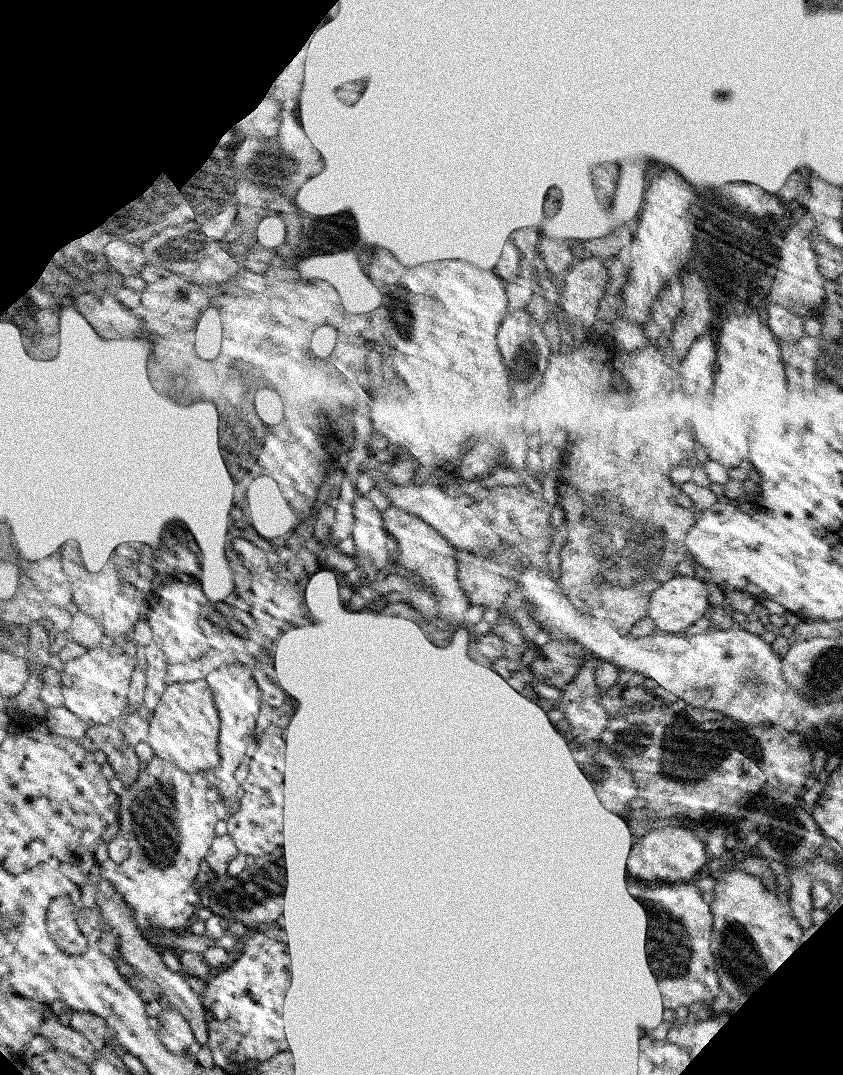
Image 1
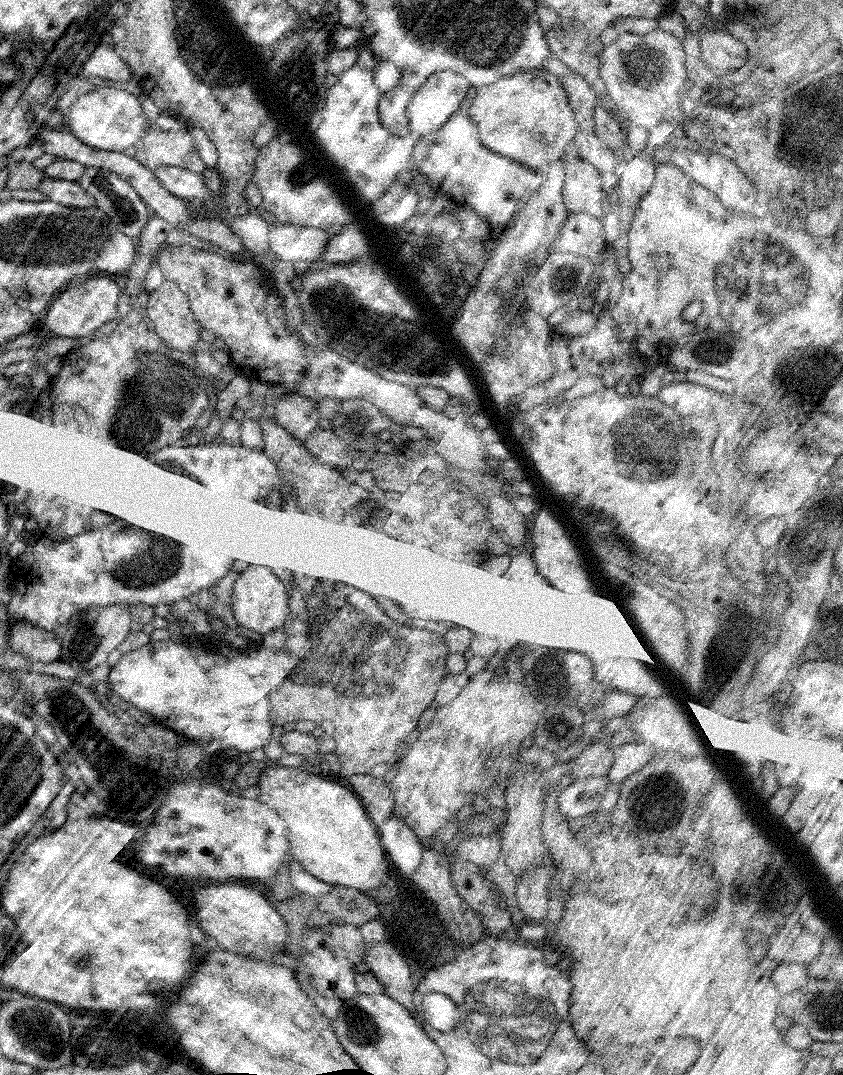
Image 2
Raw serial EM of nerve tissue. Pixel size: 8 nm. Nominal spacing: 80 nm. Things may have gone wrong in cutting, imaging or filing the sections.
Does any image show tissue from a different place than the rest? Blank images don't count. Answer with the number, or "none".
none

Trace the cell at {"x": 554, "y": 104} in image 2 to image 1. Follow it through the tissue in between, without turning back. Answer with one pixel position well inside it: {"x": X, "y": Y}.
{"x": 186, "y": 727}

